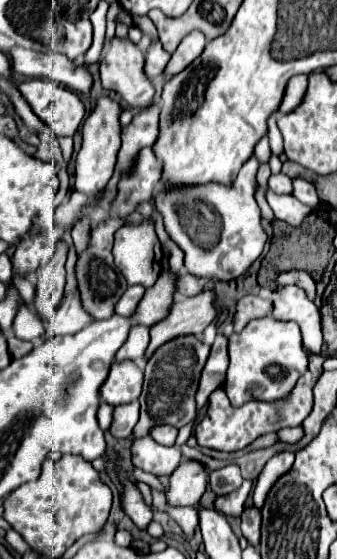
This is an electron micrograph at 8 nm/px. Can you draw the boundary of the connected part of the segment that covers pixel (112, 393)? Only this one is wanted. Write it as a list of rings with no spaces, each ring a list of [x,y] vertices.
[[[114,362],[106,382],[100,388],[100,398],[110,406],[130,404],[138,400],[144,382],[144,372],[134,362]]]

